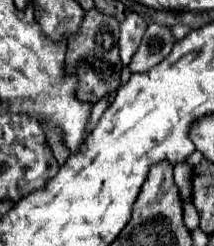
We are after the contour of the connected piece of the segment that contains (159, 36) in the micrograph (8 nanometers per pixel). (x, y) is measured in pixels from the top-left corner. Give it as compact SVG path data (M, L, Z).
M149 24L143 34L141 46L129 64L129 70L131 72L147 72L149 68L159 64L171 52L173 44L175 44L175 38L167 26Z

